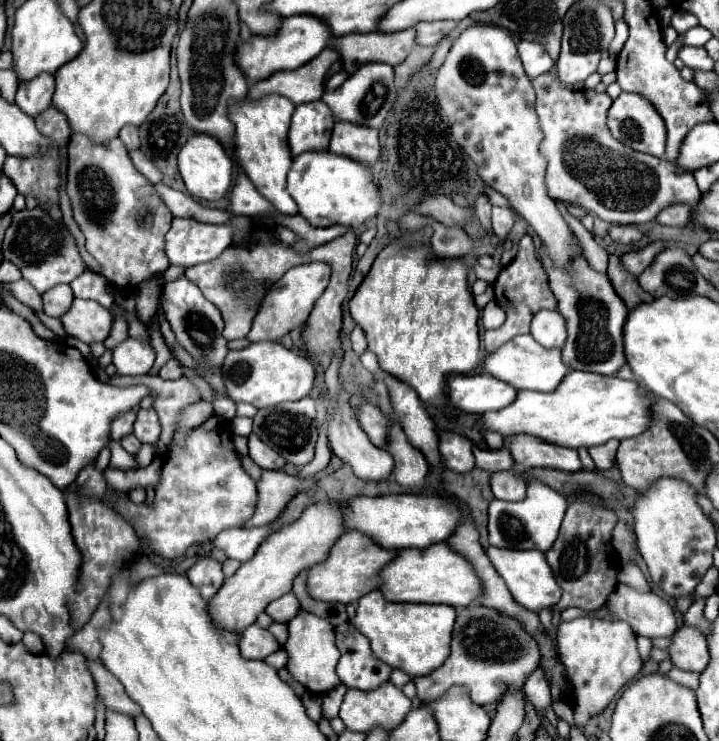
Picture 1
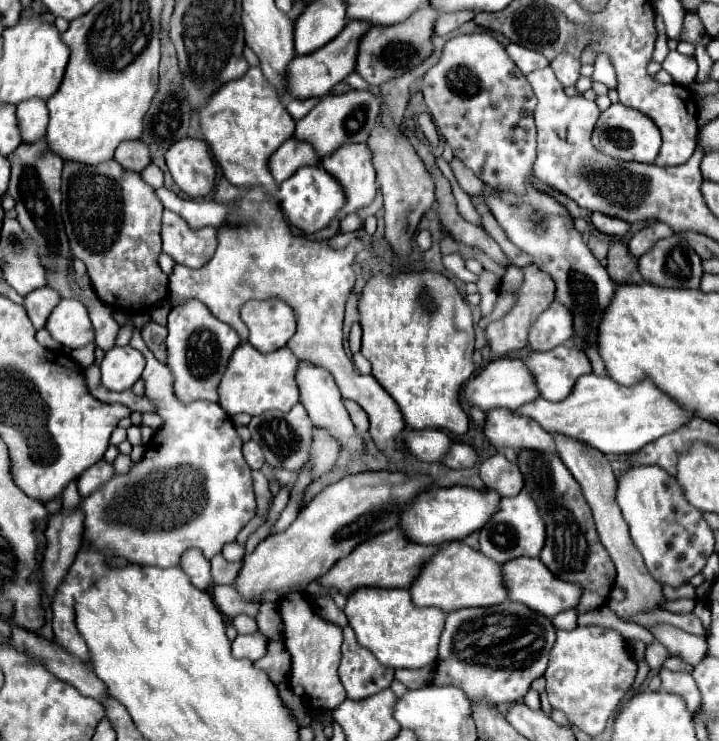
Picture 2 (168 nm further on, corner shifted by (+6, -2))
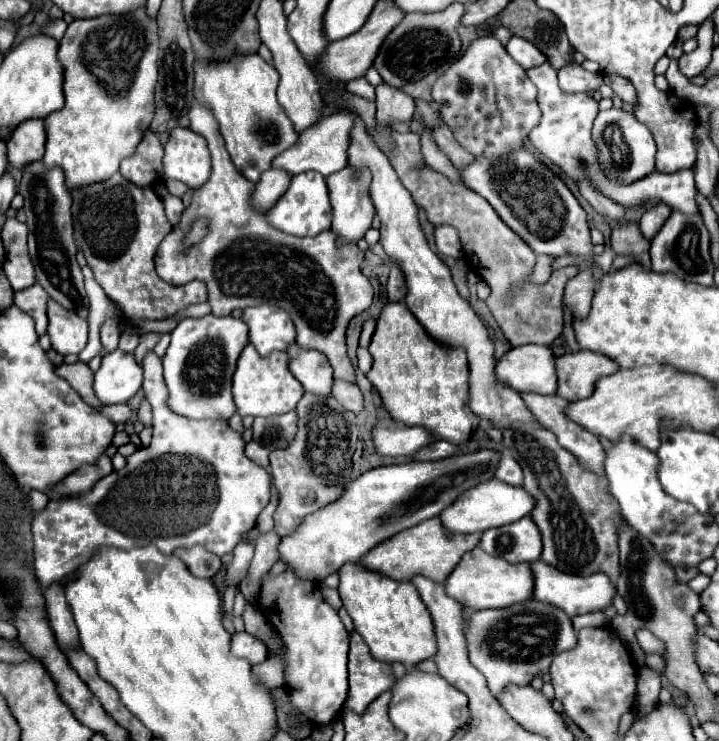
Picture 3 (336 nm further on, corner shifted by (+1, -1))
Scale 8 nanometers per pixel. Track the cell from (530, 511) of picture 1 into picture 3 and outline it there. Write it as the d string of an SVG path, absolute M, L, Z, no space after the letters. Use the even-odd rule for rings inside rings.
M529 514L517 522L485 530L479 546L487 554L509 562L535 562L543 550L541 532Z

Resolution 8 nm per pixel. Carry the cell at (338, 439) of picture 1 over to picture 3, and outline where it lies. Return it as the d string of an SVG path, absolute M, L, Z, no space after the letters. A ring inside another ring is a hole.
M295 342L287 348L291 360L289 370L301 382L305 392L317 396L331 396L333 386L333 368L321 352L299 352Z

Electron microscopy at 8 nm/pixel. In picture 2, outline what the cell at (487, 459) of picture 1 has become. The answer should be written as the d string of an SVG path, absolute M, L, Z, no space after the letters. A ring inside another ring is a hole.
M454 443L448 449L446 459L442 459L442 463L450 469L466 469L466 467L474 467L476 465L476 451L470 445L464 443Z

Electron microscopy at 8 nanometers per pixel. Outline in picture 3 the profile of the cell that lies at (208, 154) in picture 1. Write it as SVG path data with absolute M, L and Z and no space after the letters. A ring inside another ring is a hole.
M189 128L171 130L169 142L165 144L163 158L165 178L181 180L189 188L201 188L211 176L211 156L203 136Z

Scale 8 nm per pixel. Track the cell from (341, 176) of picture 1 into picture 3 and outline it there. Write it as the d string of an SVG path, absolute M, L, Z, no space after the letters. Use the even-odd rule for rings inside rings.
M303 172L291 180L287 192L269 210L269 222L285 234L293 236L317 236L331 226L331 202L325 178L319 172Z

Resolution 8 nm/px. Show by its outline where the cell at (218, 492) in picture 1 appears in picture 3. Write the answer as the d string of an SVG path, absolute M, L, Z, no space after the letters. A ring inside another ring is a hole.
M147 352L143 358L143 370L143 392L153 408L151 446L133 452L123 470L113 470L109 476L99 480L87 496L51 500L43 512L33 516L35 572L43 588L75 572L75 568L85 564L101 546L133 550L155 544L161 554L171 556L177 548L191 548L199 544L217 556L229 554L243 534L255 526L257 516L269 504L271 476L265 468L245 456L245 442L241 434L235 432L227 420L191 420L171 412L167 406L167 386L163 382L161 358L155 352Z

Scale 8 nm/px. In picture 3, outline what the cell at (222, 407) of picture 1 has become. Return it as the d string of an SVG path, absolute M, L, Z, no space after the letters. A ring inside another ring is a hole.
M201 316L183 318L171 332L171 344L163 356L165 384L169 388L169 400L173 412L187 418L225 418L235 414L231 398L231 378L241 350L249 342L247 324L233 316Z

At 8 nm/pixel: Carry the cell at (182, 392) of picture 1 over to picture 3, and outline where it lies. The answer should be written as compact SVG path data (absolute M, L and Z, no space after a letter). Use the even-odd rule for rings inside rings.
M77 362L77 364L71 364L71 366L61 364L61 366L57 366L57 372L79 392L79 396L87 404L91 404L93 408L103 406L103 402L99 402L99 398L93 392L93 370L87 364L83 364L83 362Z

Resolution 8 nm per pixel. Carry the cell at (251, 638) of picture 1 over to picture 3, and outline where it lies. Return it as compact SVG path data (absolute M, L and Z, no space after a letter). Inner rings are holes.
M237 632L231 642L231 652L237 658L247 658L251 664L261 664L267 660L267 646L247 632Z

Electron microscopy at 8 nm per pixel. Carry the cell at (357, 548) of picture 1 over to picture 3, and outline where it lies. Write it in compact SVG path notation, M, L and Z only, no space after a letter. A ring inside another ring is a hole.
M431 518L377 544L371 552L363 556L361 566L399 582L411 580L415 576L425 576L435 584L443 584L445 576L451 574L461 556L479 544L479 538L481 534L451 534L441 526L439 518Z

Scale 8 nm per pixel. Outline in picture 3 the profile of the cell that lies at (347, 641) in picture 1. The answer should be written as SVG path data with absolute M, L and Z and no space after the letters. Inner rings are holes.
M351 632L349 648L349 696L345 708L363 712L371 700L387 692L395 684L391 664L375 660L357 632Z

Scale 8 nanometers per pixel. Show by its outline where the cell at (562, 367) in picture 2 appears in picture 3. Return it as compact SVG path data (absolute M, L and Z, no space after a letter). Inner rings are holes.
M591 350L565 352L555 358L557 370L557 396L567 402L587 398L593 392L597 378L617 372L615 362Z

